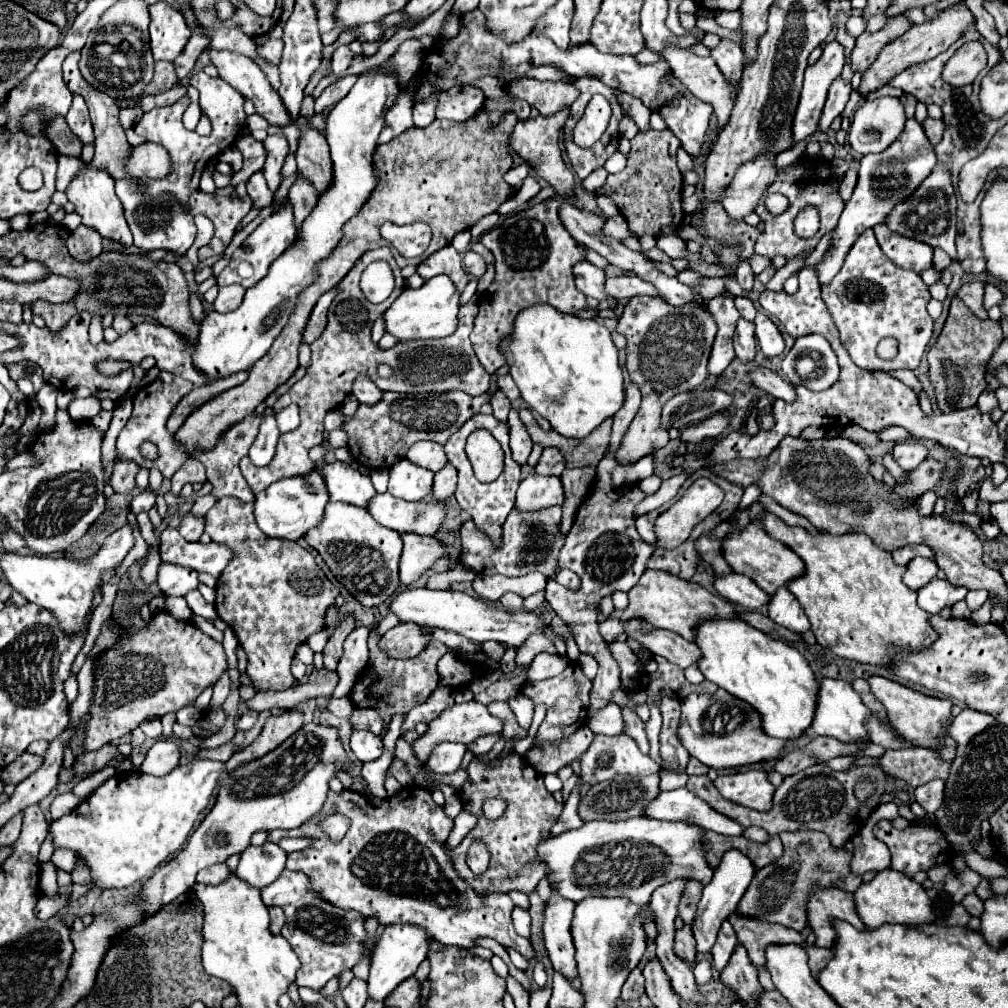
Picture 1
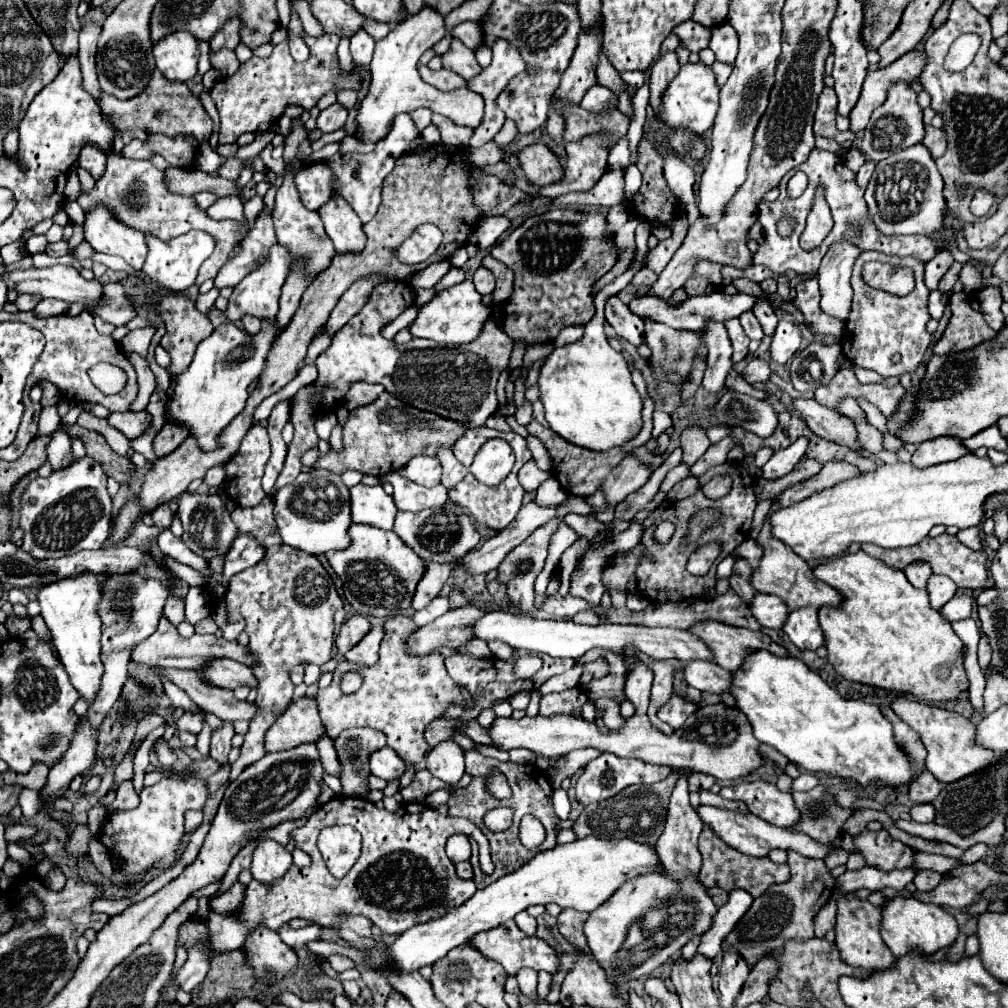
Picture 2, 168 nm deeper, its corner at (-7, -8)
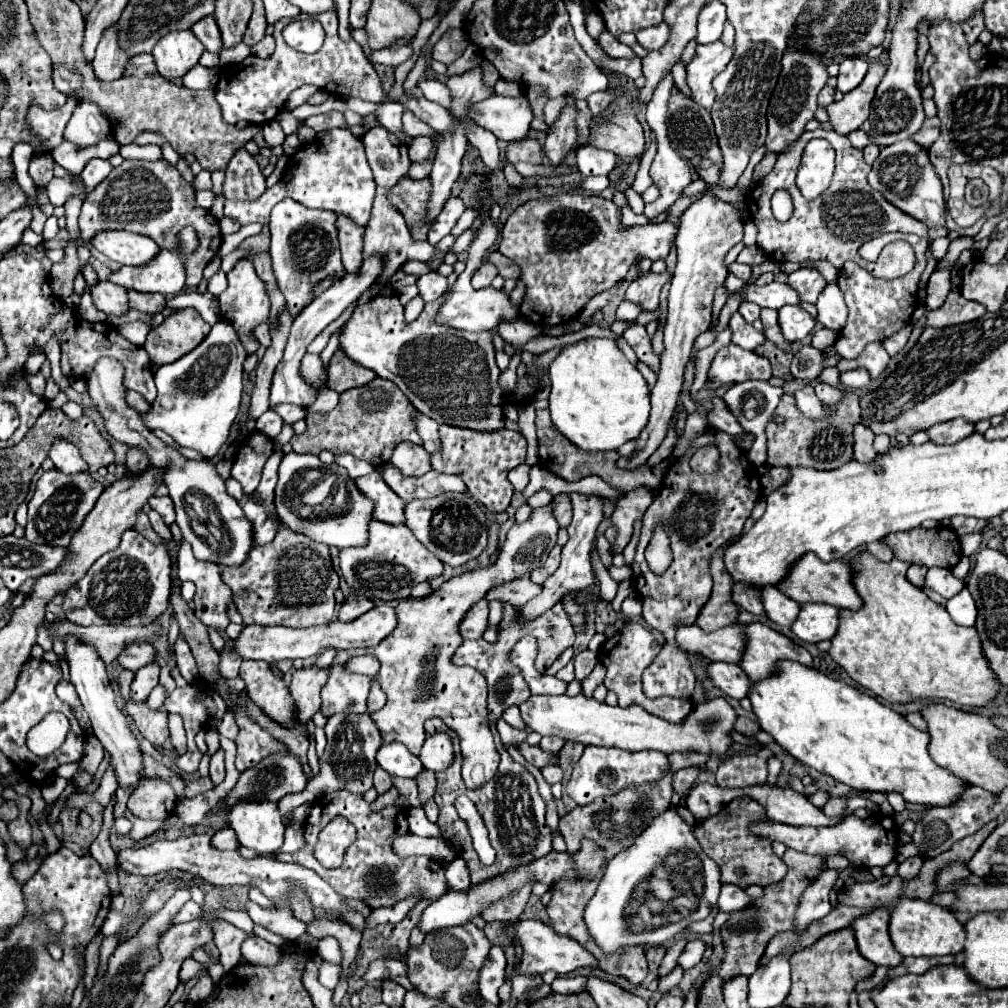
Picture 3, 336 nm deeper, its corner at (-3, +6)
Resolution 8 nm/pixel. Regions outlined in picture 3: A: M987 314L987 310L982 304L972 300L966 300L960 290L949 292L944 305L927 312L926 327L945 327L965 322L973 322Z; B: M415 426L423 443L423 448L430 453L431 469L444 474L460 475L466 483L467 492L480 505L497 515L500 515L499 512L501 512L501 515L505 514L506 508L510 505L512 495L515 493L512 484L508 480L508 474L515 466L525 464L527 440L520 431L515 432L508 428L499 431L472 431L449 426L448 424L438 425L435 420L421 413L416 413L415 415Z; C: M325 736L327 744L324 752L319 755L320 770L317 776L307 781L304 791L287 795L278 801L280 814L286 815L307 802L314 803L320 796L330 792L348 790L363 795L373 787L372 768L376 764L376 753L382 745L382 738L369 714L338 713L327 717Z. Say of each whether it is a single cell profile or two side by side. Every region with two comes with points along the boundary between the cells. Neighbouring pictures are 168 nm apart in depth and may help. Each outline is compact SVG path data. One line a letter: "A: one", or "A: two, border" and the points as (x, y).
A: one
B: two, border (439, 425), (437, 431), (440, 445), (438, 449), (430, 453)
C: one

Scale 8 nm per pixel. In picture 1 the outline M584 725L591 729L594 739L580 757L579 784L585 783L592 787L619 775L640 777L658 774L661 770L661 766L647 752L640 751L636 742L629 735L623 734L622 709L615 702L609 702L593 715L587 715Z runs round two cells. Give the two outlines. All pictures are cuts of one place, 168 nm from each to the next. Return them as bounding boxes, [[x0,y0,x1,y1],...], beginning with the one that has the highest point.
[[584,702,624,735],[579,735,661,786]]

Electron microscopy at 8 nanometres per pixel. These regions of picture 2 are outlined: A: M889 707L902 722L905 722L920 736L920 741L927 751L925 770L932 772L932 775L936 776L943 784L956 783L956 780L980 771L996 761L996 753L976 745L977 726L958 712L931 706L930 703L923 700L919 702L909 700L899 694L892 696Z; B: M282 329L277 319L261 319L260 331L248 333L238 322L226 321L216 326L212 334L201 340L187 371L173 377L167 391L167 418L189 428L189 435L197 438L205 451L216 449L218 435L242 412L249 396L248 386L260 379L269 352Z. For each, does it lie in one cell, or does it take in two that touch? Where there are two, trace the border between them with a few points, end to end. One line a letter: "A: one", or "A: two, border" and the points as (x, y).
A: one
B: one

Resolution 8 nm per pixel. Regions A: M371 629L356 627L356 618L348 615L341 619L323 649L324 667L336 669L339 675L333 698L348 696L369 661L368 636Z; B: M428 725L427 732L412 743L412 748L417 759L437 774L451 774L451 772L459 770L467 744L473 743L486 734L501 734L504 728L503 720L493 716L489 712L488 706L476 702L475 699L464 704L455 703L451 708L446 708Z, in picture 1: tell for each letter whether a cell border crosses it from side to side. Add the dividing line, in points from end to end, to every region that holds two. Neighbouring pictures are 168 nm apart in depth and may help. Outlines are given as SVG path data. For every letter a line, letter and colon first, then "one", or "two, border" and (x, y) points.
A: two, border (355, 626), (342, 644), (342, 653), (338, 659), (336, 669)
B: two, border (465, 745), (454, 741), (439, 743), (430, 752), (426, 763)

